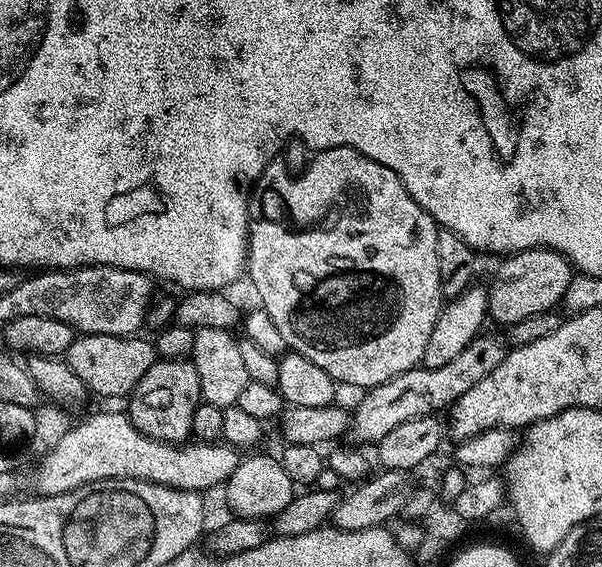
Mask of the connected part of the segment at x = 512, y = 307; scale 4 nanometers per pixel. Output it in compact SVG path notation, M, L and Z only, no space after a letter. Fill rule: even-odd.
M541 247L520 250L508 255L489 283L488 317L503 326L510 326L525 320L528 316L554 309L565 297L567 285L573 275L572 265L561 254Z

